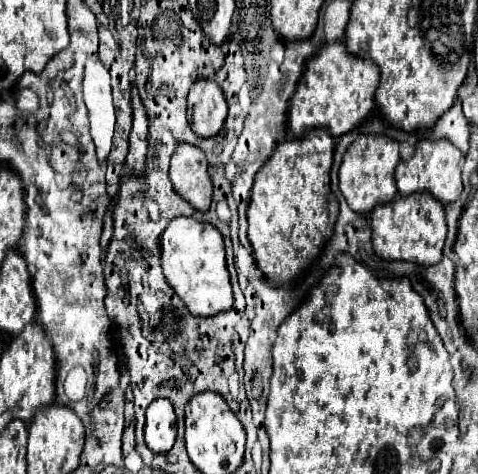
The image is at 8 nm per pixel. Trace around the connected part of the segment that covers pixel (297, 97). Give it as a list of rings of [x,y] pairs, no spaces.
[[[326,43],[314,59],[308,61],[304,75],[290,99],[290,131],[302,137],[308,129],[324,127],[332,137],[342,137],[364,123],[374,109],[374,91],[378,87],[378,67],[350,55],[344,43]]]

